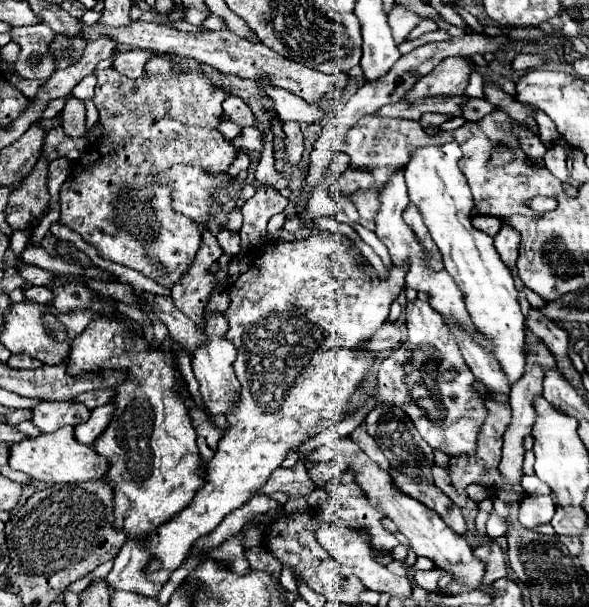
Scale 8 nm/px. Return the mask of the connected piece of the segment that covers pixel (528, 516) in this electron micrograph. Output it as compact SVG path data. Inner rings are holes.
M528 497L520 503L520 523L524 523L528 529L538 527L542 523L548 523L554 515L552 499L546 497Z

